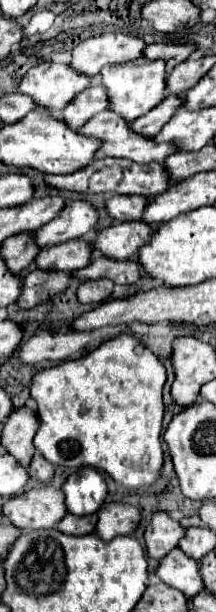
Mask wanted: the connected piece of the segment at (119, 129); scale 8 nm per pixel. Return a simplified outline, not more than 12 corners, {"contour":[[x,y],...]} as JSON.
{"contour":[[108,109],[90,117],[78,133],[102,141],[98,157],[162,163],[170,145],[130,133]]}

